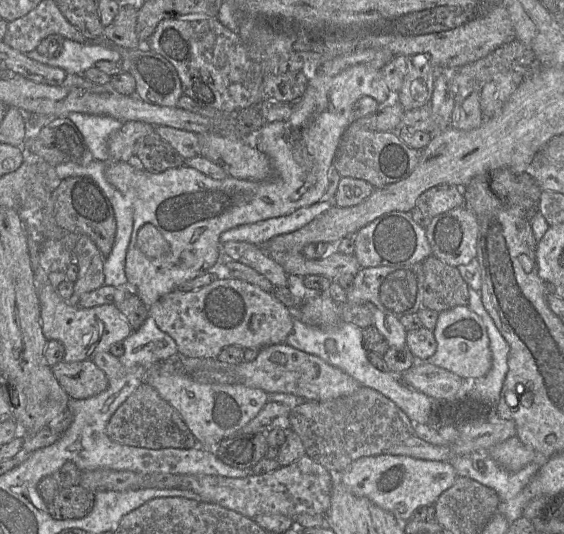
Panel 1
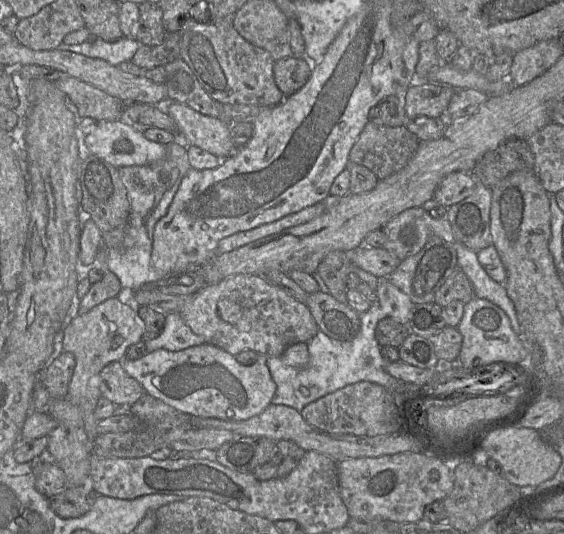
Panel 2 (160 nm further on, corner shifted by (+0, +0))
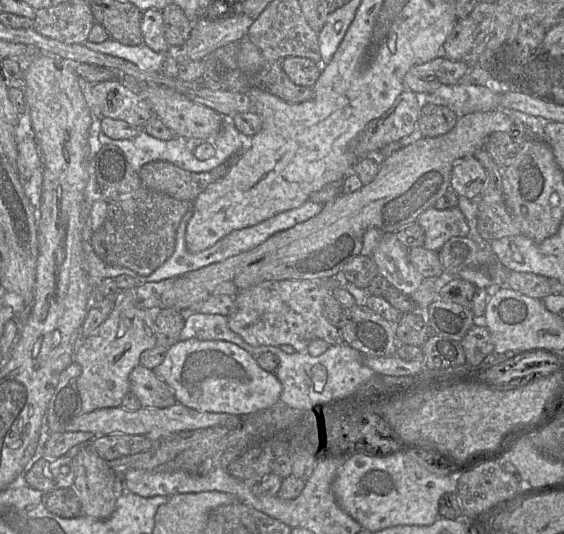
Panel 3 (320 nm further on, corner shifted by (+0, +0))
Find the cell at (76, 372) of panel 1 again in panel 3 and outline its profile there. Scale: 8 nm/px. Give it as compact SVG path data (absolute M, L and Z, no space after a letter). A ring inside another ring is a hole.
M136 366L130 373L130 392L144 408L166 408L177 403L172 389L151 369Z

